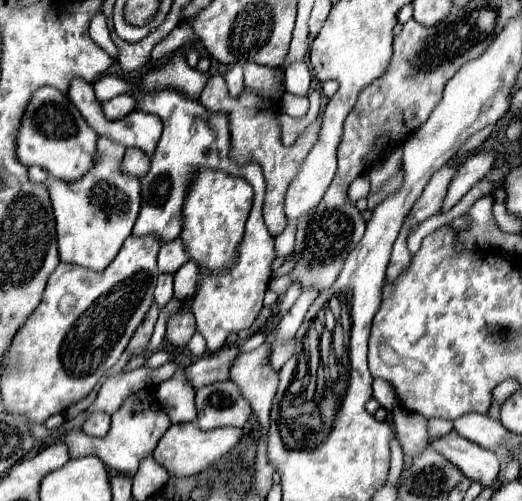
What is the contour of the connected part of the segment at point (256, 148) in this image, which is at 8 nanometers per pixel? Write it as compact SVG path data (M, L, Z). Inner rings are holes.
M214 74L202 96L200 96L200 104L208 110L208 112L224 112L228 116L228 124L230 124L230 140L232 140L232 148L230 148L230 158L238 164L248 164L248 162L256 162L260 164L264 178L266 178L266 198L264 198L264 222L268 226L268 232L272 236L278 236L284 228L286 228L286 214L284 214L284 194L288 190L288 184L292 182L292 178L298 172L300 162L304 160L304 156L310 152L310 148L316 144L318 140L318 132L322 126L322 118L318 118L314 124L310 124L292 146L284 146L281 140L281 130L276 118L279 111L277 101L270 100L258 96L256 92L248 90L246 87L238 98L228 96L228 88L226 88L226 80L220 74Z

